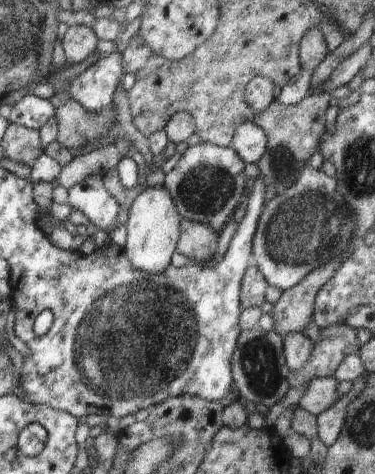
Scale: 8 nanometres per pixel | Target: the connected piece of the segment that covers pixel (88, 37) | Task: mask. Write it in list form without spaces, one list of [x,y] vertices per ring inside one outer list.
[[[76,24],[68,27],[63,39],[66,63],[82,63],[86,57],[97,52],[98,36],[92,31],[91,27],[84,24]]]

